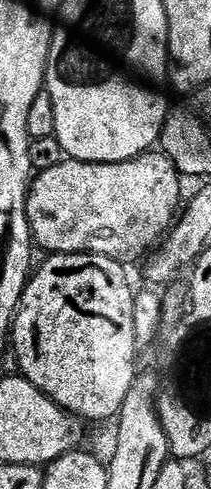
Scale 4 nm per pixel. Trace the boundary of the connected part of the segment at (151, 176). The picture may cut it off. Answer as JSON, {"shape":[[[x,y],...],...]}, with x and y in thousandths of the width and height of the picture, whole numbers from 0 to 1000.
{"shape":[[[706,311],[578,333],[299,327],[265,342],[185,350],[137,378],[133,415],[114,419],[114,431],[133,436],[152,493],[185,509],[194,503],[227,511],[209,515],[232,521],[479,519],[545,528],[573,540],[611,540],[640,528],[678,530],[796,485],[858,436],[853,370],[863,358],[834,346],[829,329],[773,311]]]}

